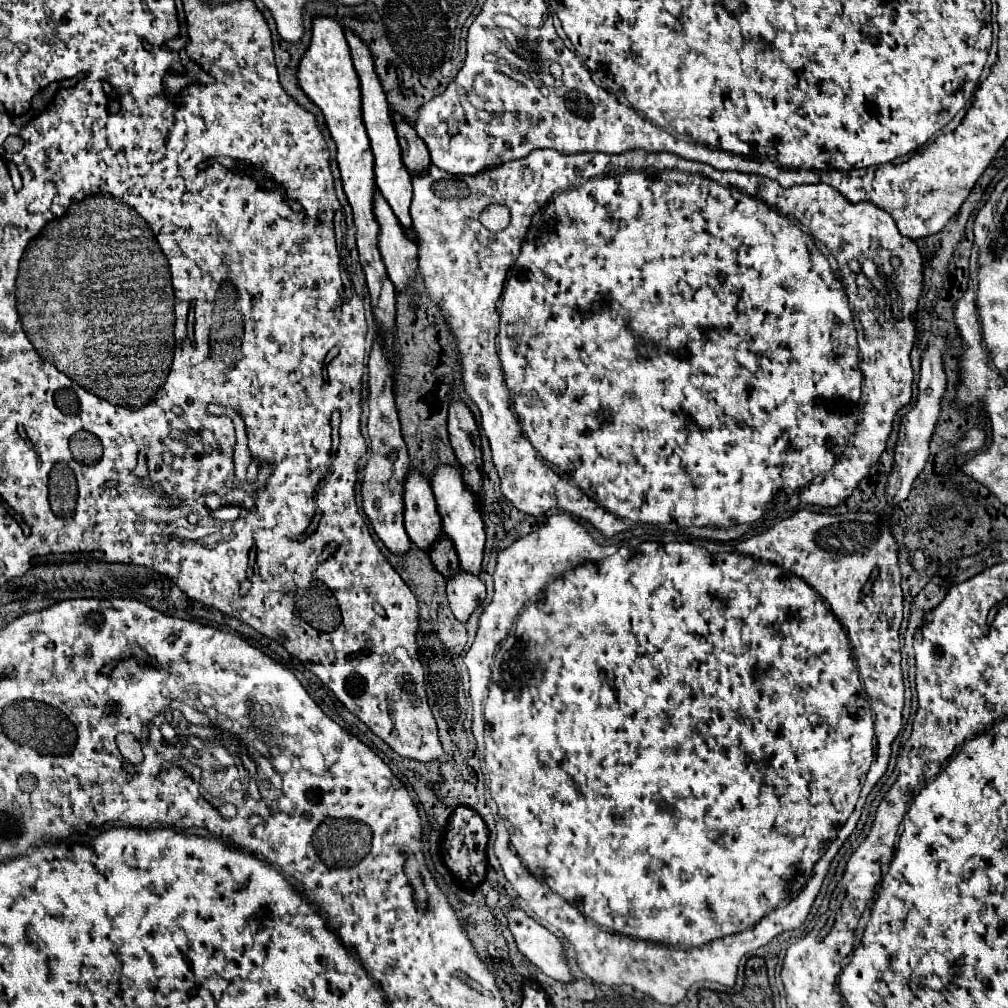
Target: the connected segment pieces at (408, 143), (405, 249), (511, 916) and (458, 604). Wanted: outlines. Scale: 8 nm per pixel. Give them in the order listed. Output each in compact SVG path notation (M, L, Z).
M392 112L394 124L396 124L396 132L398 132L398 140L400 140L400 148L402 148L402 158L406 162L408 172L416 172L420 168L426 168L430 164L430 154L426 144L420 140L420 136L414 132L414 128L398 114Z
M378 190L374 196L374 216L380 226L378 250L382 254L386 272L396 286L396 292L400 292L410 280L414 280L418 268L418 246L404 236L404 230L400 222L396 222L388 202L384 202L384 196L378 194Z
M508 906L504 910L504 916L518 950L534 966L538 966L546 976L560 982L570 982L574 978L562 956L562 946L552 932L548 932L520 908Z
M460 570L456 576L448 580L446 594L448 594L448 604L454 616L460 622L466 622L468 616L484 602L486 588L478 576Z

